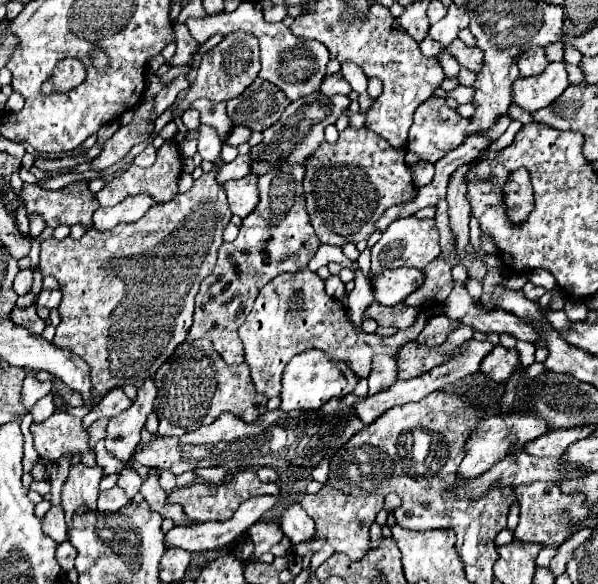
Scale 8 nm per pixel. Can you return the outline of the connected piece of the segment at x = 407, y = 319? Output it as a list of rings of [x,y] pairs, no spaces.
[[[372,302],[366,310],[364,316],[376,320],[380,326],[394,326],[398,330],[404,330],[408,326],[414,324],[418,310],[416,308],[408,308],[404,304],[396,304],[396,306],[382,306]]]

